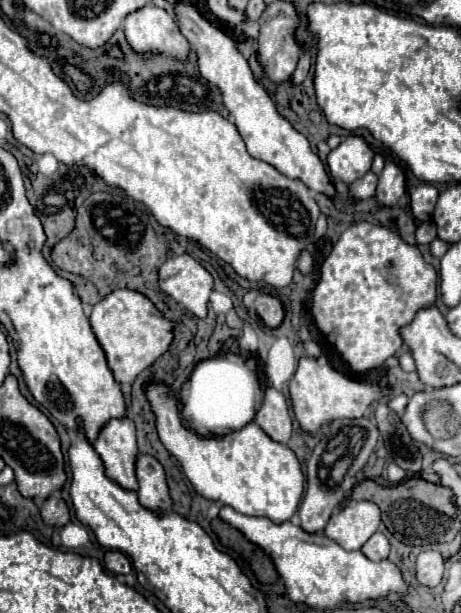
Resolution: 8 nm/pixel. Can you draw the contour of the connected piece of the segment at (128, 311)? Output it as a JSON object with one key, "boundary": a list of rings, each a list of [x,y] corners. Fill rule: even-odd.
{"boundary":[[[116,289],[108,297],[104,297],[100,303],[92,307],[90,315],[92,331],[100,343],[100,347],[106,353],[108,367],[114,373],[114,379],[122,387],[122,395],[126,401],[126,407],[130,407],[130,391],[136,375],[140,375],[144,369],[148,369],[172,343],[172,323],[154,307],[154,303],[130,289]]]}

